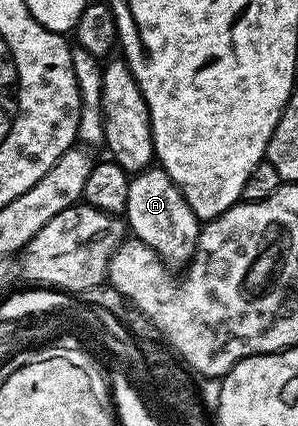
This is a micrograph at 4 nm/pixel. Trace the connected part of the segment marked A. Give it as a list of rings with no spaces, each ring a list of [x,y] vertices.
[[[150,167],[141,173],[134,173],[129,178],[127,207],[123,214],[127,229],[136,240],[151,247],[170,267],[188,266],[201,234],[201,225],[195,211],[183,199],[179,187],[160,167]]]

